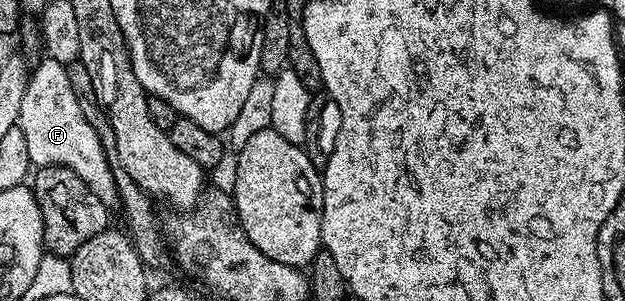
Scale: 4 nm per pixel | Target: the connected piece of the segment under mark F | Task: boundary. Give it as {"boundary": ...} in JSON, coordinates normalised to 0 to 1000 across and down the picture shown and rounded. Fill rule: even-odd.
{"boundary":[[[78,186],[67,193],[62,219],[48,233],[40,316],[34,329],[34,382],[29,429],[40,449],[40,488],[46,502],[51,551],[96,548],[110,555],[162,661],[173,688],[190,678],[190,625],[184,605],[186,571],[178,568],[171,515],[165,502],[166,458],[149,422],[142,422],[142,395],[136,395],[136,369],[130,369],[130,342],[123,316],[117,316],[117,289],[110,276],[106,216],[91,209],[91,196]]]}

